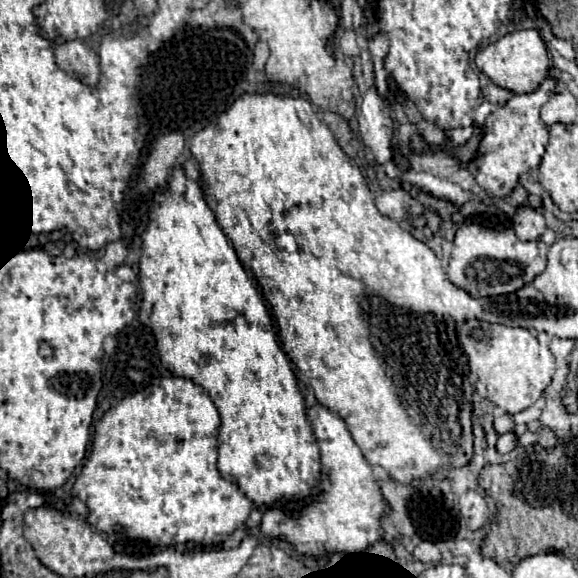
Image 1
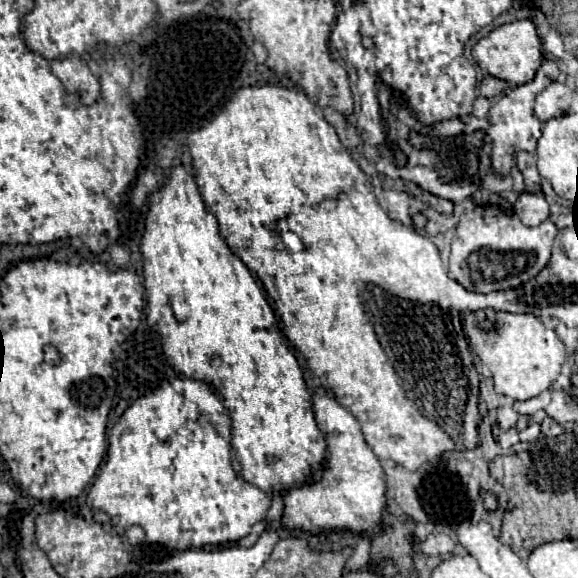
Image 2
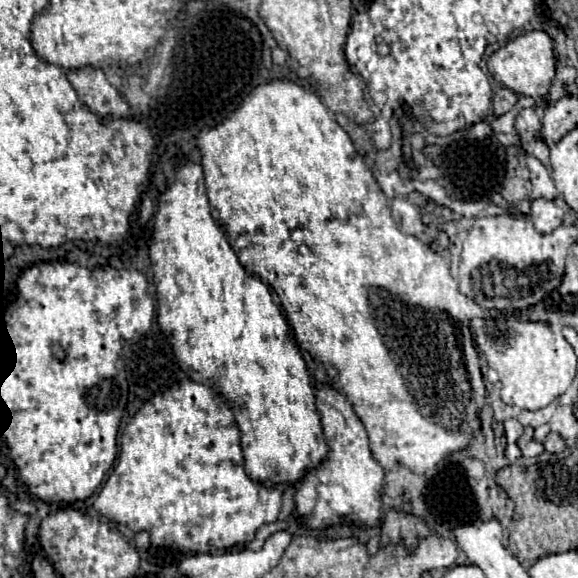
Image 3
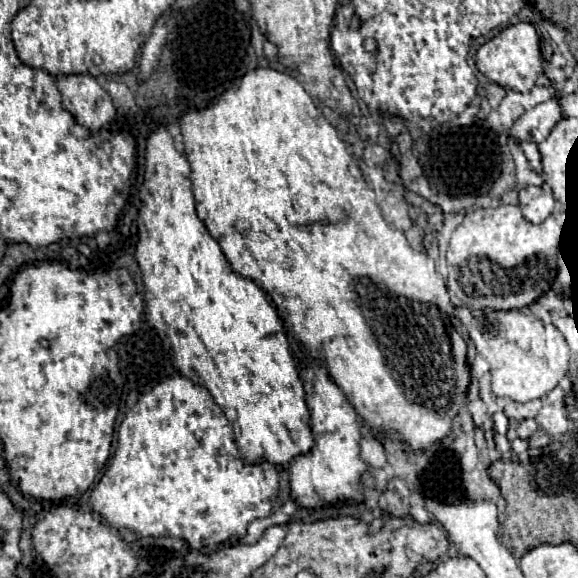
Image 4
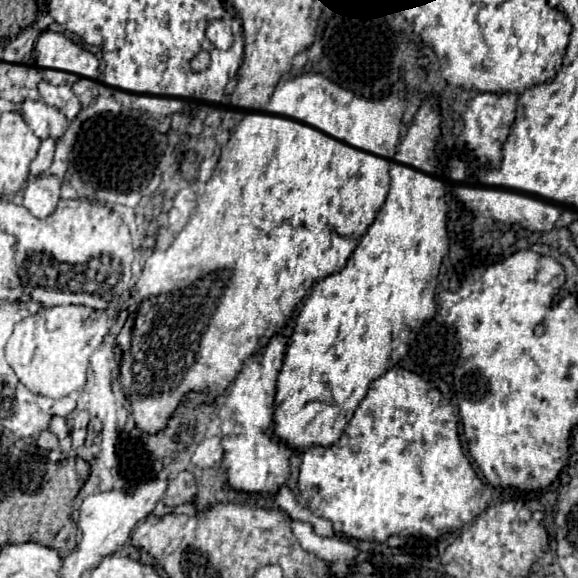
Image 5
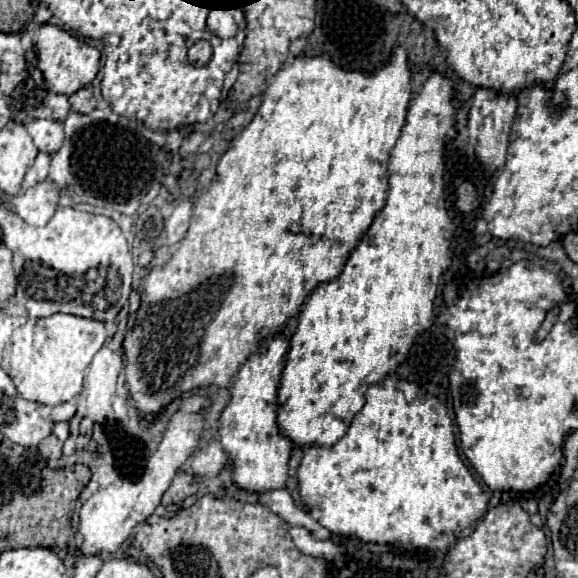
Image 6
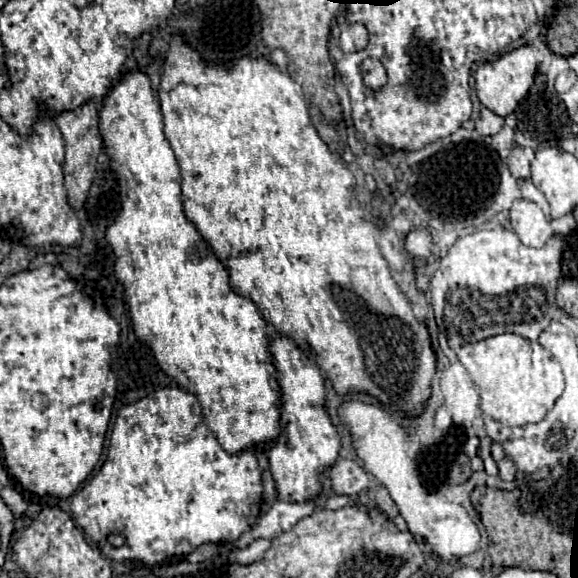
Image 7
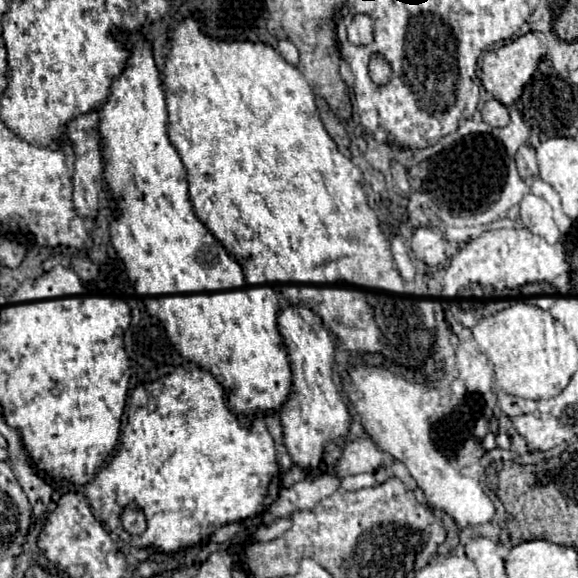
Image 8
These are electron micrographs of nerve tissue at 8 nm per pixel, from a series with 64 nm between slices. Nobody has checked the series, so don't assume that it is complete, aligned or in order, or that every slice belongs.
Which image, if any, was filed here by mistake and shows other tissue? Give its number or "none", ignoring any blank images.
none

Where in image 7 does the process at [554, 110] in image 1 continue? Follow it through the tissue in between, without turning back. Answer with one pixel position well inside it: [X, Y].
[520, 159]

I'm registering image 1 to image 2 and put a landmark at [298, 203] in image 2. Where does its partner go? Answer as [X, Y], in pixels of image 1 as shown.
[297, 206]

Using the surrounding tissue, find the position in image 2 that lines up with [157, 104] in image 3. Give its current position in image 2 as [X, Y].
[143, 101]

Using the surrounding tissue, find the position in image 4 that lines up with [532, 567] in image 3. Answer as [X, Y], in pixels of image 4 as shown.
[526, 558]

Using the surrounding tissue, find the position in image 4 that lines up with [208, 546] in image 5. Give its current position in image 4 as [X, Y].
[370, 549]

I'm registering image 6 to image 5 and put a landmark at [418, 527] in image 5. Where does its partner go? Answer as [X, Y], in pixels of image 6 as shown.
[417, 532]

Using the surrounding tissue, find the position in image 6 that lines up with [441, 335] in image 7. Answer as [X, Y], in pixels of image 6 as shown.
[124, 318]

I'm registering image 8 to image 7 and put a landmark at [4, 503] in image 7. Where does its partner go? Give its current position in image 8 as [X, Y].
[21, 492]

